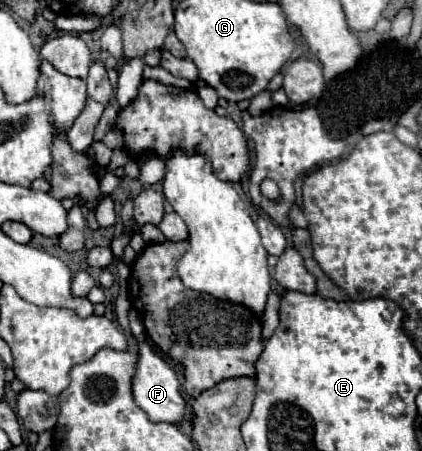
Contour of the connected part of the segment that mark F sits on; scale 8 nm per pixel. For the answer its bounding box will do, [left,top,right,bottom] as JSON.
[129,308,186,423]

